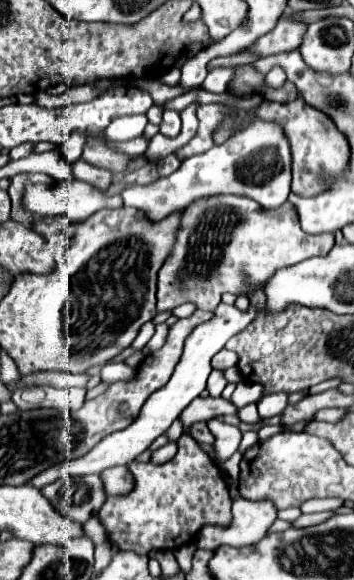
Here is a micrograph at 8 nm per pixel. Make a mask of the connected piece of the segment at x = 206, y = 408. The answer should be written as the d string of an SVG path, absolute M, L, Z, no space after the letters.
M197 397L187 409L183 409L183 413L179 415L179 419L183 423L183 433L189 435L187 429L193 423L197 423L197 421L209 421L211 417L219 417L219 415L237 415L237 411L239 409L231 401L227 401L223 397L219 397L219 399Z

